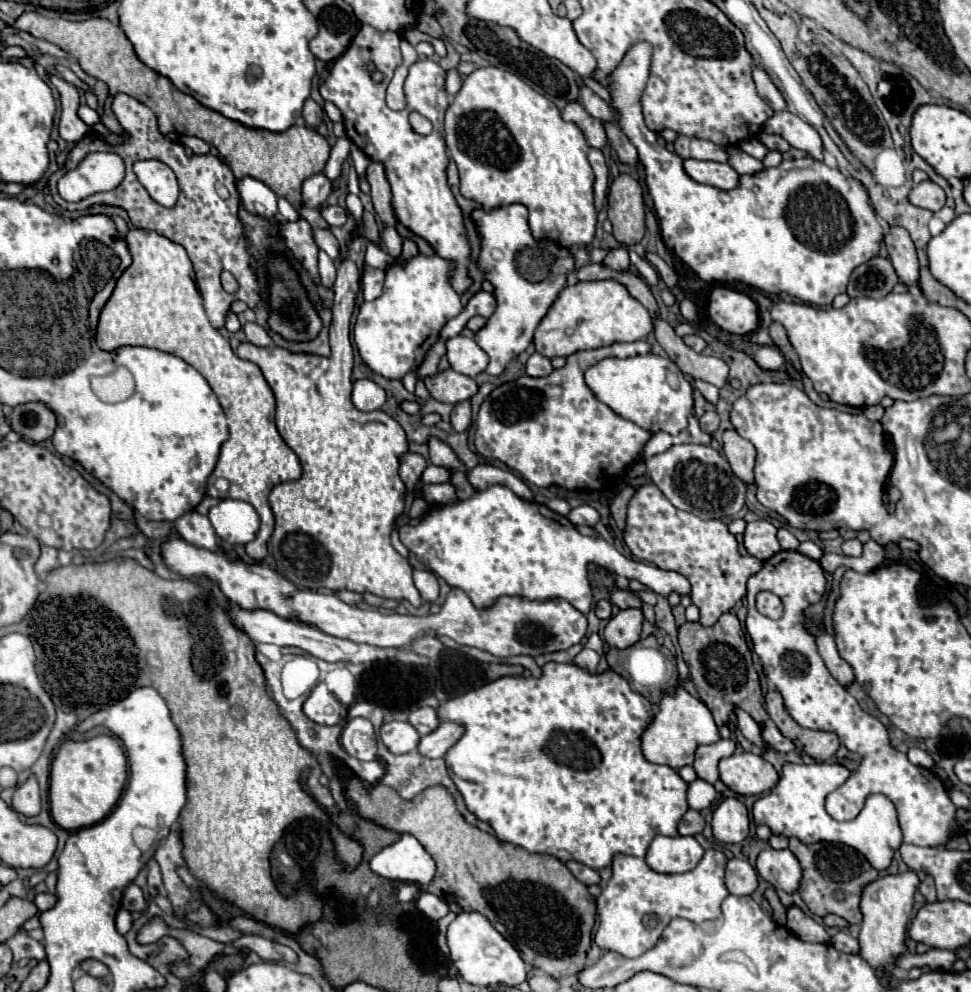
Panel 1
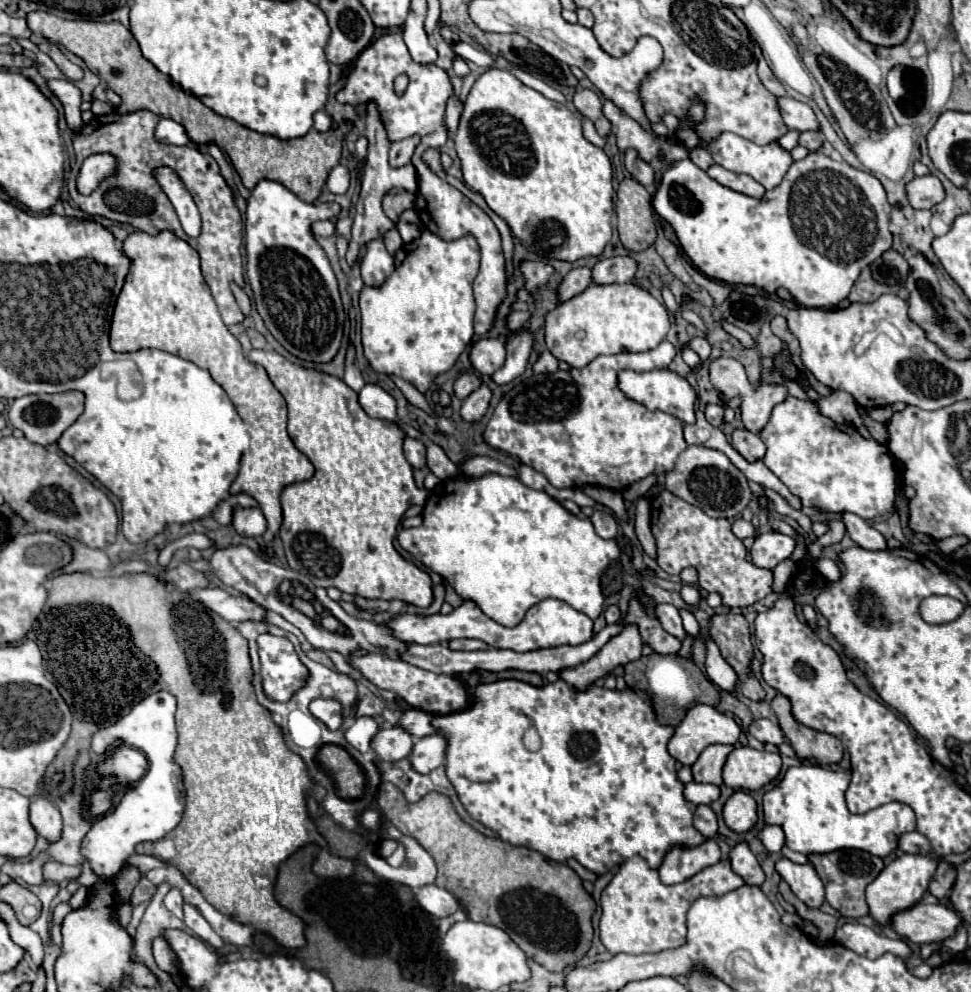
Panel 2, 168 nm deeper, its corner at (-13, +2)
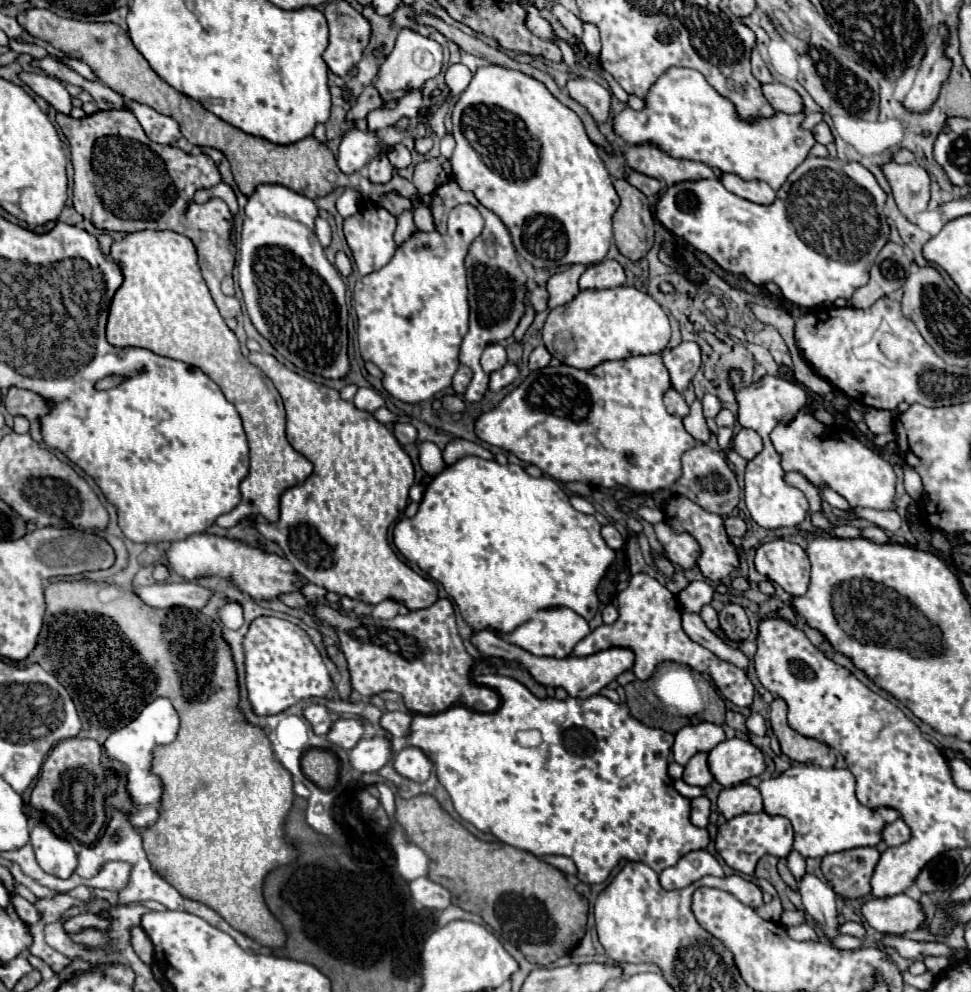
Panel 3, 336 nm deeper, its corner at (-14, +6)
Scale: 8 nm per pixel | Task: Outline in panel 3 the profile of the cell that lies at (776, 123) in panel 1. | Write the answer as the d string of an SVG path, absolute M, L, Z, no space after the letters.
M776 81L766 83L766 85L762 85L762 93L768 99L768 103L774 107L774 111L800 113L804 109L802 97L794 89L786 87L782 83L776 83Z

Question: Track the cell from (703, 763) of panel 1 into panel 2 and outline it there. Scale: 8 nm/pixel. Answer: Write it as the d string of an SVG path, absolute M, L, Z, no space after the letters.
M709 745L691 767L695 781L723 785L723 765L731 751L733 745Z

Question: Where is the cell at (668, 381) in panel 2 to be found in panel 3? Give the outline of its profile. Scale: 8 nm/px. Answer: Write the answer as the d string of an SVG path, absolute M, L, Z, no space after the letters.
M670 387L670 391L664 395L664 403L666 403L666 407L668 407L668 413L672 413L672 415L676 415L676 417L686 417L688 411L690 411L690 407L688 407L686 401L684 401L684 397L682 397L678 391L674 391L672 387Z

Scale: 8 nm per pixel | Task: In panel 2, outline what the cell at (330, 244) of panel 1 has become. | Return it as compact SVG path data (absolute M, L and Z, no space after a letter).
M323 219L323 221L315 221L315 223L311 225L311 231L313 231L313 235L317 235L317 237L331 237L331 235L335 233L335 225L333 225L331 221Z

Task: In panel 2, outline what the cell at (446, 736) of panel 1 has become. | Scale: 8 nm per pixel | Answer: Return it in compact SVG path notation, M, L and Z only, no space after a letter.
M439 733L421 737L415 741L415 747L411 751L411 765L419 773L429 773L443 765L443 749L447 749L447 741L439 737Z

